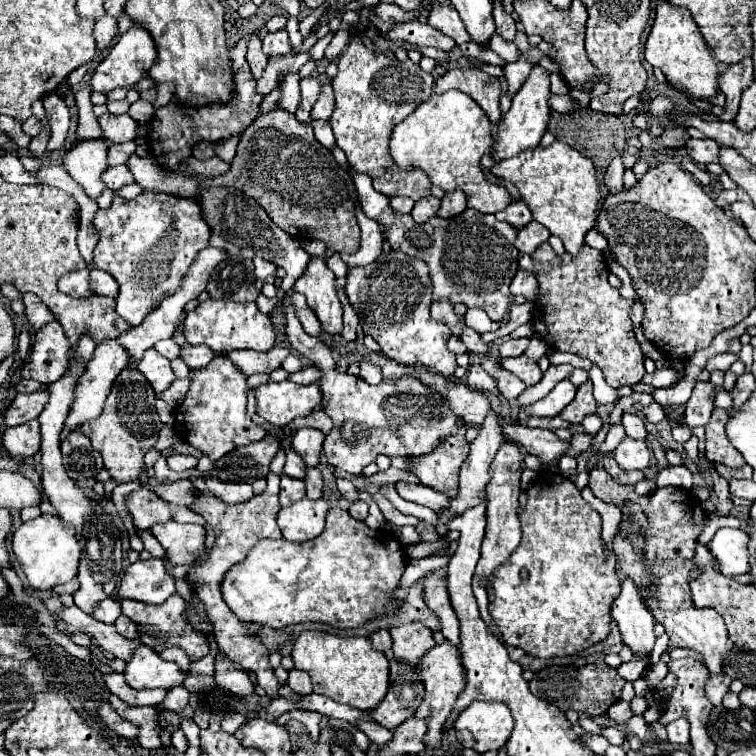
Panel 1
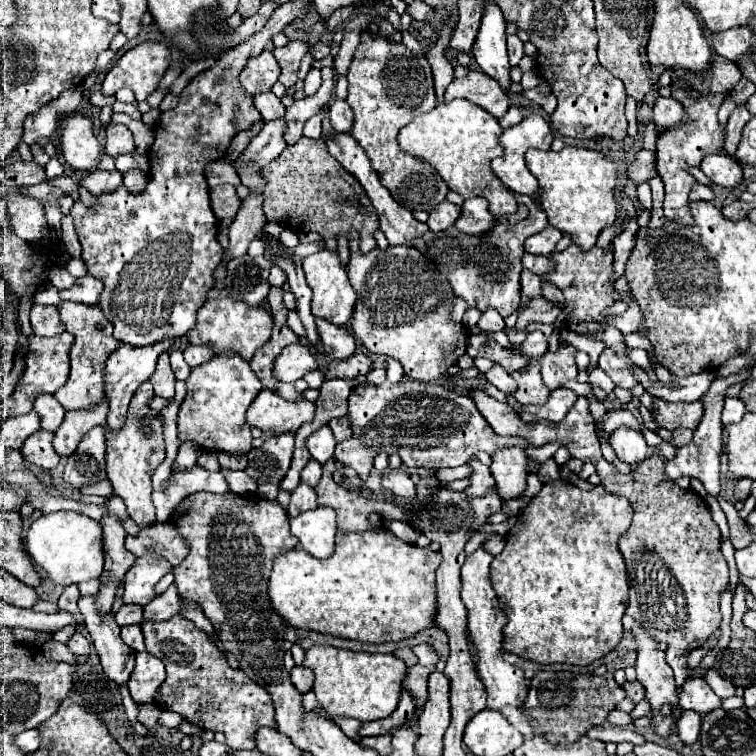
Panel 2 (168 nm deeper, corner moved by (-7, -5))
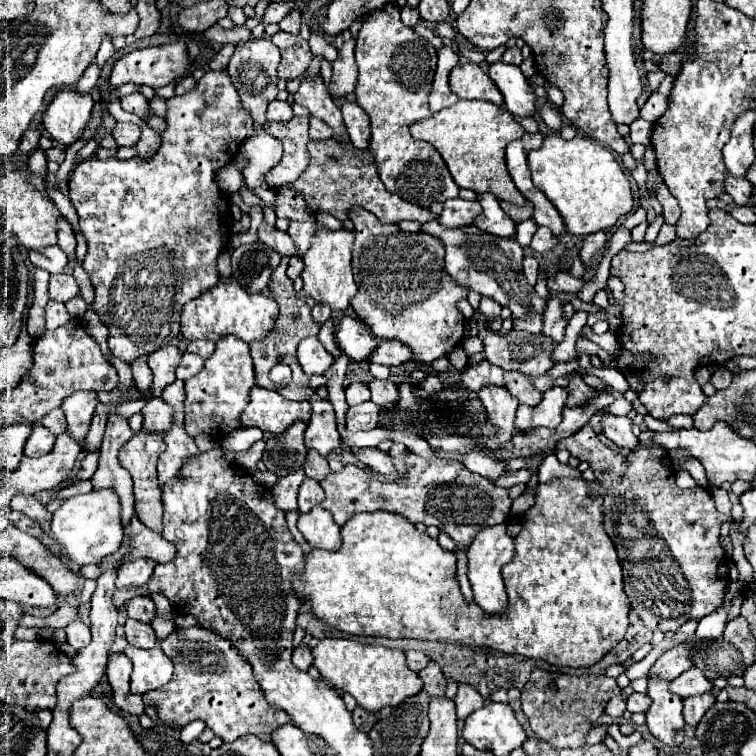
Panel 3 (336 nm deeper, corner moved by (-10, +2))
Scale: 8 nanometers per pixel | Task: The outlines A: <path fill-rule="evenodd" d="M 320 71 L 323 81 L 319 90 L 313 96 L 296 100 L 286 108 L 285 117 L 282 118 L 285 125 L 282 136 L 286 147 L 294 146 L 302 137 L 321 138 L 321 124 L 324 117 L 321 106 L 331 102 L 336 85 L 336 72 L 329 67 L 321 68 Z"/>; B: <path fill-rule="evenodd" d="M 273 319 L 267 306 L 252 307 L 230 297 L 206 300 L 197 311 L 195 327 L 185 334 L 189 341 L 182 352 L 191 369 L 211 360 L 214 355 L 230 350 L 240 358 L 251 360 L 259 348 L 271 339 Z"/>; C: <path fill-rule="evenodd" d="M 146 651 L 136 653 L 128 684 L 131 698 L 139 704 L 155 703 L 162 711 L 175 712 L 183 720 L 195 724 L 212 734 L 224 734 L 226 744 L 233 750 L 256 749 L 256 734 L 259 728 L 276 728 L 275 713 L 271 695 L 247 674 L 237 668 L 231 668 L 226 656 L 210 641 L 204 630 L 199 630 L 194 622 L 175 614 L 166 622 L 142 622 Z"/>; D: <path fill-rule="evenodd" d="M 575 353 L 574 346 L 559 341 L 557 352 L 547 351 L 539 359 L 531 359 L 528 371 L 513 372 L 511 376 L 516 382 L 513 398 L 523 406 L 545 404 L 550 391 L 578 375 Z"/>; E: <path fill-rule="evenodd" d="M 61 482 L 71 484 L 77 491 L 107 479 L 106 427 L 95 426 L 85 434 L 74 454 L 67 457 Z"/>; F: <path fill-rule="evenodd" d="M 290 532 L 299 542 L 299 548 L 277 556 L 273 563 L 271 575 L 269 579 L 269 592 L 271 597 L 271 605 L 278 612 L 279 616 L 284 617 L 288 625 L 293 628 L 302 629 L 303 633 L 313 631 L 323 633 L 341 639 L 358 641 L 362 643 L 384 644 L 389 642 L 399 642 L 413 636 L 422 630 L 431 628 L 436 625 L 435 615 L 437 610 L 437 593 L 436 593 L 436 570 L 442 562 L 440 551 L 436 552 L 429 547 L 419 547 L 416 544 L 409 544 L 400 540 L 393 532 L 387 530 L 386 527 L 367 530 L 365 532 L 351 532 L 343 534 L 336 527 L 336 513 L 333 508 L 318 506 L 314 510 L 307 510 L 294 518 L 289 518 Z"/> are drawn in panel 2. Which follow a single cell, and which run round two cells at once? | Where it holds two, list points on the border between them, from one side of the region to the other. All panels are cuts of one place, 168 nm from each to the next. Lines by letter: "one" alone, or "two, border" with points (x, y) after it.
A: two, border (320, 110), (304, 124), (302, 130), (304, 136)
B: two, border (189, 344), (204, 344), (214, 354)
C: two, border (145, 651), (156, 655), (164, 664), (165, 669), (165, 677), (155, 692), (154, 702)
D: two, border (538, 359), (539, 375), (550, 390)
E: one
F: two, border (337, 530), (334, 538), (335, 546), (329, 557), (315, 557), (304, 549), (299, 548)

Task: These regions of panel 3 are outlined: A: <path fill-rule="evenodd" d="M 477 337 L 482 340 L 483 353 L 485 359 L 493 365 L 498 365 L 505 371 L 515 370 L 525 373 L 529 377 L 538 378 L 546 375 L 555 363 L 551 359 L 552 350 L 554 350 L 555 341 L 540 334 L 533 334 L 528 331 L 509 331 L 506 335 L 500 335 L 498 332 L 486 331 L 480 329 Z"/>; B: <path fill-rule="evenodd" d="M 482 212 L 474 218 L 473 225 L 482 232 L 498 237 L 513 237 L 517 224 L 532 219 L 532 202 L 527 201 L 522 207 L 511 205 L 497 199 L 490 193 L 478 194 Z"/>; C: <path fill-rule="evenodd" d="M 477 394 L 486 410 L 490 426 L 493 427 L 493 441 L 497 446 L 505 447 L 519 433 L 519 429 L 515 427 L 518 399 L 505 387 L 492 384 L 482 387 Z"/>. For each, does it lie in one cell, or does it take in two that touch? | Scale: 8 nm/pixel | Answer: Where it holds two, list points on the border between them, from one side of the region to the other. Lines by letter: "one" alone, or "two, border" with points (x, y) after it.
A: one
B: two, border (499, 200), (500, 207), (516, 224)
C: one

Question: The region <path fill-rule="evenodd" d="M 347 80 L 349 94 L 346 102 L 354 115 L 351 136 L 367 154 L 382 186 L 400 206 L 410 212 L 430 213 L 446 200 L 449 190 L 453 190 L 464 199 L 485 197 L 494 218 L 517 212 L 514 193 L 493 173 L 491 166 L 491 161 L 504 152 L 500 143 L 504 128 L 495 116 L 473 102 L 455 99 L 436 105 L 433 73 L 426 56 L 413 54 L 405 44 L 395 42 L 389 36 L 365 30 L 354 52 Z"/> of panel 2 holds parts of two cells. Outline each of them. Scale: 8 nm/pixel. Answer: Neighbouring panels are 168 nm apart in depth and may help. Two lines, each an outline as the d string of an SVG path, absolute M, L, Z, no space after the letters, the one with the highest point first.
M365 30L361 35L360 44L354 52L347 80L349 81L349 94L346 102L351 106L354 115L351 136L359 142L367 154L371 166L379 175L382 186L385 186L394 200L406 210L432 212L438 204L446 200L449 187L429 162L402 151L398 141L398 133L401 128L410 124L418 116L436 108L433 73L426 56L413 54L405 44L395 42L389 36Z
M455 99L436 105L431 112L406 124L398 133L398 141L402 151L429 162L449 190L464 199L485 197L489 202L489 211L496 218L518 210L514 193L493 173L491 166L491 161L504 152L500 143L503 131L498 119L487 110L473 102Z

